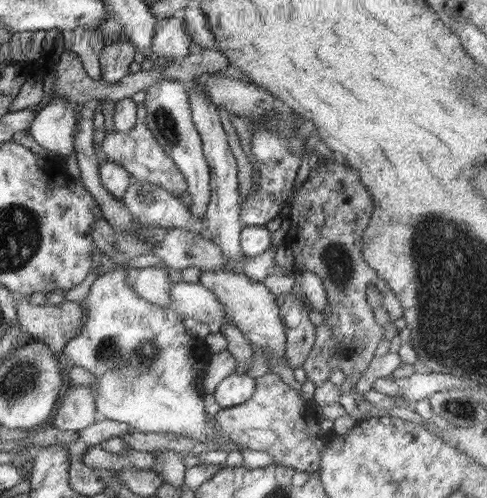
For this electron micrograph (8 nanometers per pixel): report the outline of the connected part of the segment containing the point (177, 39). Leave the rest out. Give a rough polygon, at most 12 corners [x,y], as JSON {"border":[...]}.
{"border":[[158,21],[149,49],[157,57],[190,55],[184,21]]}

